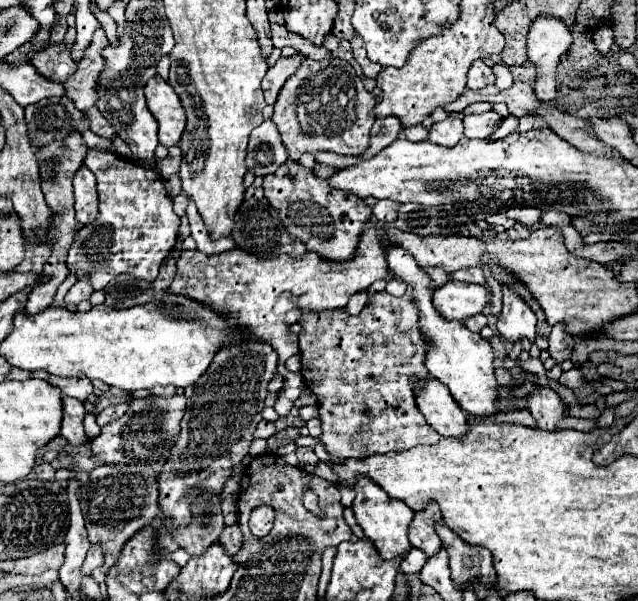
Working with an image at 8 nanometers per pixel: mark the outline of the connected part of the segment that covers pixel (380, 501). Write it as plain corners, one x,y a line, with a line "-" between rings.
364,475
356,481
354,491
356,491
356,499
352,503
352,511
364,535
374,543
378,555
382,559
396,559
396,557
408,555
408,551
412,549
408,541
408,527
412,523
414,511
406,503
390,499
386,491
380,491
380,487
376,487
370,479
364,479

